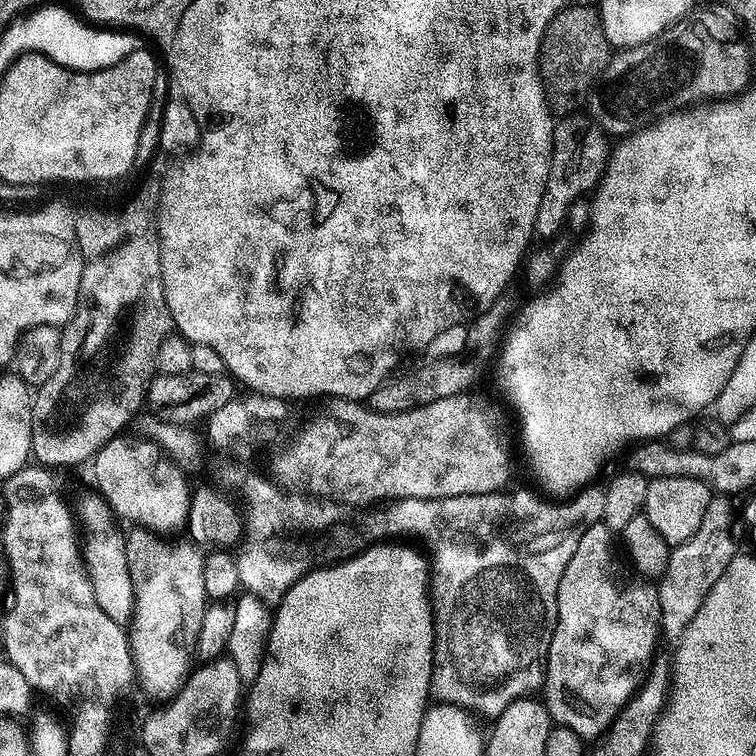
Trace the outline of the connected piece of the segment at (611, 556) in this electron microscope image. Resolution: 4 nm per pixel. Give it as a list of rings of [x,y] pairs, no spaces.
[[[603,522],[590,526],[586,530],[586,534],[582,534],[582,538],[578,538],[578,550],[574,550],[570,562],[566,562],[566,570],[562,570],[562,582],[558,582],[558,614],[556,615],[554,634],[550,638],[548,670],[544,673],[542,699],[544,705],[548,707],[553,725],[574,730],[574,734],[578,734],[586,742],[595,741],[603,736],[616,720],[620,709],[628,703],[629,698],[636,693],[636,689],[641,687],[642,677],[649,667],[647,664],[651,662],[652,654],[656,650],[656,639],[659,641],[662,636],[660,630],[660,594],[657,585],[651,579],[633,571],[623,559],[620,561],[616,557],[615,550],[612,549],[612,540],[614,540],[614,533]]]

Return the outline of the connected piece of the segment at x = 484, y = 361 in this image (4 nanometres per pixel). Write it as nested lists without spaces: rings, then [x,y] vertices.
[[[511,294],[499,296],[488,308],[477,311],[474,319],[467,325],[467,328],[469,327],[468,344],[470,347],[476,348],[476,352],[464,352],[461,356],[444,356],[441,360],[420,364],[417,368],[410,369],[409,372],[397,371],[387,380],[382,381],[366,397],[367,407],[382,414],[398,414],[402,410],[414,410],[418,406],[438,402],[438,398],[450,398],[463,392],[471,393],[475,389],[472,387],[480,380],[480,368],[486,367],[491,360],[493,363],[494,357],[501,347],[502,337],[517,308],[518,303],[516,304],[516,300]]]

